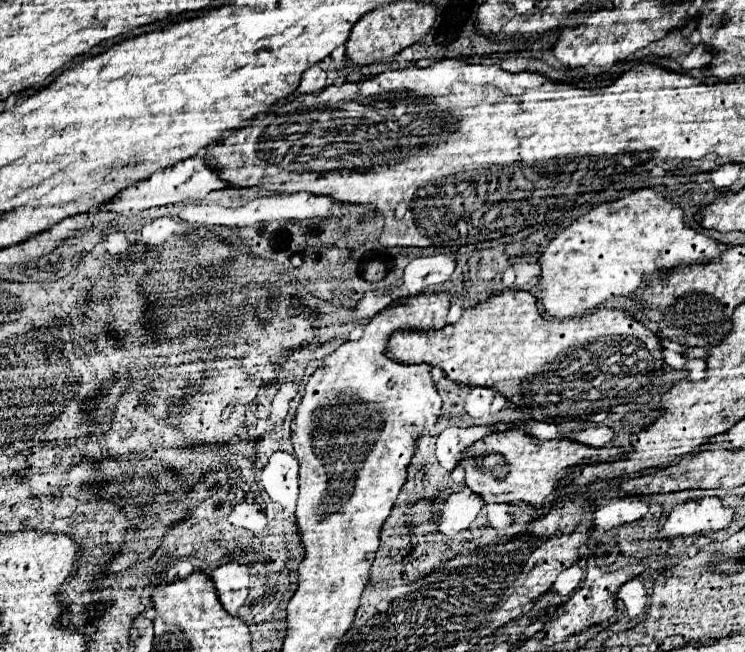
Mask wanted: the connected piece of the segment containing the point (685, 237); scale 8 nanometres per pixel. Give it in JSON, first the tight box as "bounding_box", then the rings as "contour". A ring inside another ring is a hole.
{"bounding_box":[540,188,724,318],"contour":[[[640,188],[630,194],[626,194],[620,200],[604,202],[590,212],[586,212],[582,218],[572,222],[566,230],[562,230],[540,254],[540,288],[542,288],[542,304],[544,310],[554,318],[572,318],[572,316],[584,316],[596,308],[596,304],[602,304],[610,300],[612,296],[630,296],[640,288],[646,276],[672,268],[680,262],[692,264],[692,262],[710,262],[722,254],[724,246],[720,246],[716,240],[688,228],[682,222],[682,210],[674,206],[672,202],[664,200],[660,194],[656,194],[652,188]]]}

